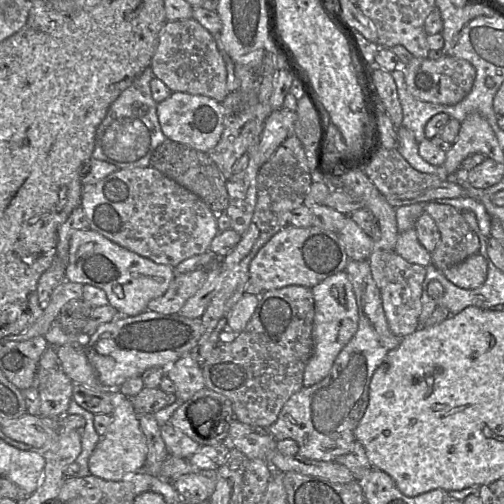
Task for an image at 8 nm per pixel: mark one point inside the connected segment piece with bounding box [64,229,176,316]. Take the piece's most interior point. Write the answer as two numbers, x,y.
130,281

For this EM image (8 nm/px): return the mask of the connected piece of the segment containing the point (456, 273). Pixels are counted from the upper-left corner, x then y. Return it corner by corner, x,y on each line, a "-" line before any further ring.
478,253
442,272
456,286
463,289
476,289
486,281
488,264
485,258

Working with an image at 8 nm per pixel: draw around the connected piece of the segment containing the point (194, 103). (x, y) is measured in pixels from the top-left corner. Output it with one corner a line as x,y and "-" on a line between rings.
173,92
157,104
157,116
161,130
168,140
205,153
219,143
224,128
222,104
203,95

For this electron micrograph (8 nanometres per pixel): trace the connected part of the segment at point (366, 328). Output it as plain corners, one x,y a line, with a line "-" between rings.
348,260
346,273
351,282
358,308
358,328
337,355
327,376
310,387
302,387
283,405
277,420
268,427
277,441
292,439
299,446
300,457
334,461
352,451
354,430
363,417
368,403
370,380
387,353
403,338
394,335
387,323
380,288
376,285
368,260

